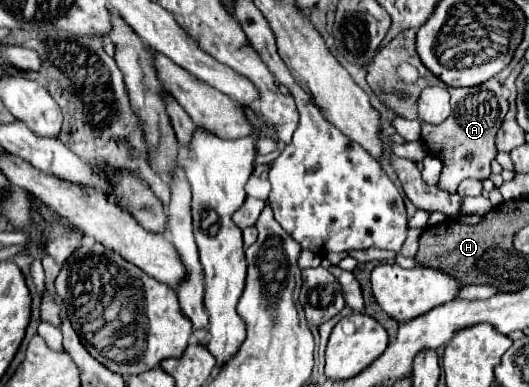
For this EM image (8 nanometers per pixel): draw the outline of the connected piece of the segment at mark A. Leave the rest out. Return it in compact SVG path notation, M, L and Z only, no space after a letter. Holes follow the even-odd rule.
M489 79L477 87L465 87L465 89L445 87L445 89L449 89L449 93L451 93L453 113L447 121L443 121L439 125L421 123L421 139L427 147L427 151L437 155L443 161L439 187L449 193L455 193L463 179L481 179L483 181L489 177L491 161L497 155L495 135L509 111L509 101L503 95L501 83L497 79ZM497 105L499 105L499 119L497 119ZM467 155L471 155L471 161L465 161Z

